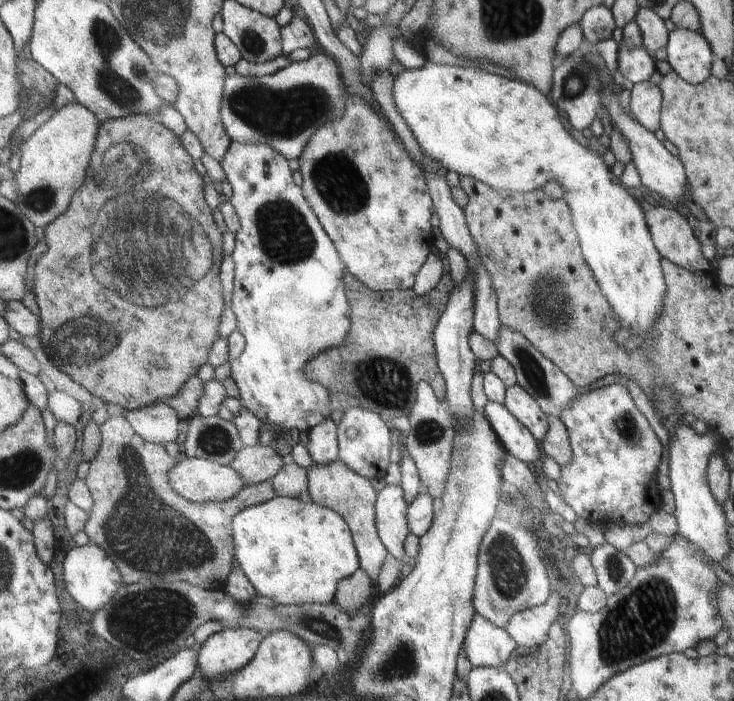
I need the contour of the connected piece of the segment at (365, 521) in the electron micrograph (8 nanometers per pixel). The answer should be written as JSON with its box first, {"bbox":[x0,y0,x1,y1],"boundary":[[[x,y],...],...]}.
{"bbox":[309,461,391,584],"boundary":[[[336,461],[331,465],[316,465],[309,470],[310,494],[313,502],[320,503],[339,512],[352,527],[356,546],[359,547],[362,569],[370,573],[373,581],[379,584],[384,565],[387,564],[391,552],[380,536],[377,522],[377,502],[379,493],[369,478],[356,472],[344,461]]]}

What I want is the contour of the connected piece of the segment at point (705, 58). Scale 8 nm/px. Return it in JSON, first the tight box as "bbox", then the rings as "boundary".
{"bbox":[665,28,716,85],"boundary":[[[676,28],[669,32],[665,49],[672,71],[688,84],[699,85],[711,75],[711,64],[716,56],[700,33]]]}

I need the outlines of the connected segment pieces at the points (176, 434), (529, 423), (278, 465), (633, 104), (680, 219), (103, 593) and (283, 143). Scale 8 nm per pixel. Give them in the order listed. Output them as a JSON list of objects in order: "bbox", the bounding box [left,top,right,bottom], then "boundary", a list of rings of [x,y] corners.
[{"bbox":[124,402,186,445],"boundary":[[[166,402],[139,411],[126,411],[124,416],[145,439],[159,445],[176,442],[186,428],[180,413]]]},{"bbox":[504,386,548,443],"boundary":[[[523,386],[505,387],[504,406],[521,422],[540,443],[547,436],[548,419],[539,402]]]},{"bbox":[232,444,289,485],"boundary":[[[260,444],[244,447],[232,466],[243,474],[248,485],[255,485],[273,481],[289,460],[274,448]]]},{"bbox":[630,80,661,132],"boundary":[[[649,80],[636,83],[631,90],[630,114],[650,132],[661,128],[661,90]]]},{"bbox":[640,201,713,275],"boundary":[[[644,201],[641,202],[640,206],[644,213],[654,246],[661,258],[684,267],[686,270],[697,275],[713,270],[712,262],[702,255],[702,245],[700,245],[700,241],[698,241],[697,236],[694,235],[694,231],[688,225],[687,219],[675,209],[666,208],[666,206],[658,204],[655,205]]]},{"bbox":[65,542,126,614],"boundary":[[[94,542],[74,548],[68,555],[65,566],[67,587],[72,596],[94,614],[112,602],[119,590],[126,584],[116,561],[107,550],[104,550],[103,546]]]},{"bbox":[221,52,350,160],"boundary":[[[327,52],[313,53],[305,61],[297,61],[265,77],[245,77],[236,72],[227,77],[221,113],[233,142],[245,145],[270,145],[288,160],[302,157],[320,129],[340,121],[347,114],[350,92],[344,85],[343,72],[337,60]]]}]

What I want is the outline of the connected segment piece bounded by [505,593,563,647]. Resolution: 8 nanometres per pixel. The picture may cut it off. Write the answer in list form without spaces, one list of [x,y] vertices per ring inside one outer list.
[[[552,593],[550,601],[512,616],[510,624],[506,625],[505,629],[521,647],[538,646],[548,640],[551,626],[563,613],[560,608],[560,596]]]

